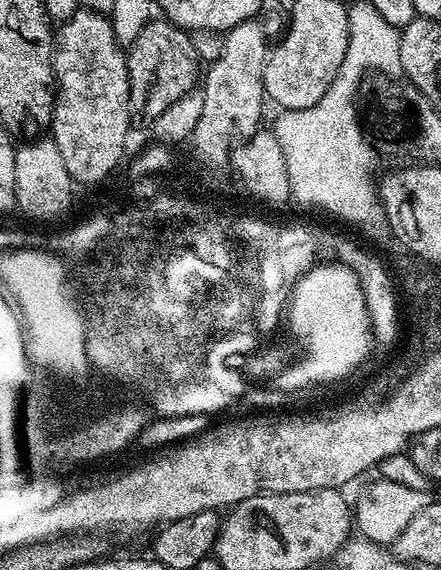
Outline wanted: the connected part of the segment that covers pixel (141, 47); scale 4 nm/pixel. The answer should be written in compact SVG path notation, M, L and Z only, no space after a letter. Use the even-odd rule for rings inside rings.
M153 17L142 29L142 33L134 37L134 41L127 48L126 58L128 82L132 84L130 99L134 101L131 114L135 118L147 120L160 115L170 105L174 105L178 97L190 93L202 75L202 64L198 53L194 53L191 34L183 27L169 23L164 17Z

